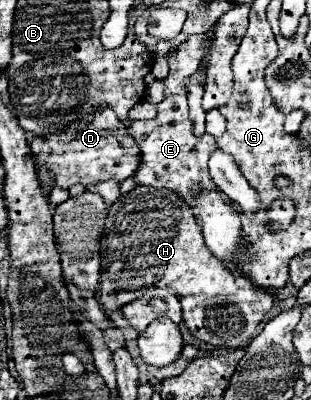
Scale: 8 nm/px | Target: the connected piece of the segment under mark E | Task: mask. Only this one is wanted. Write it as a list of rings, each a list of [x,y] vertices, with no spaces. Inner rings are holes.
[[[191,36],[189,40],[181,42],[175,52],[171,54],[173,60],[169,62],[169,76],[163,82],[165,86],[165,98],[155,104],[157,106],[157,118],[147,122],[133,120],[127,126],[129,136],[137,142],[141,148],[141,164],[137,172],[133,174],[133,180],[143,186],[153,188],[169,188],[177,192],[193,210],[197,224],[203,230],[205,244],[209,252],[219,258],[229,270],[239,272],[247,264],[247,252],[249,246],[241,234],[241,214],[233,210],[233,204],[229,198],[213,184],[207,168],[207,160],[213,150],[217,150],[217,144],[211,136],[195,136],[193,122],[189,118],[189,106],[185,96],[185,78],[189,78],[199,62],[201,62],[201,44],[203,36]]]

